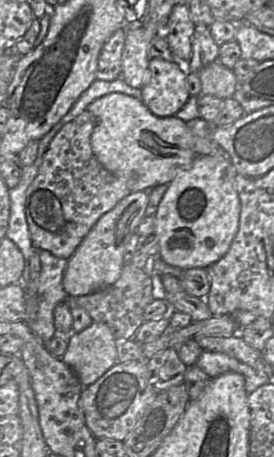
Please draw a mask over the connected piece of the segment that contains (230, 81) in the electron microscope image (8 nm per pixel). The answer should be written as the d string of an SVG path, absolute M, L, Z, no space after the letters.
M218 60L210 63L199 72L201 94L213 95L221 99L233 97L241 87L234 71L221 64Z

